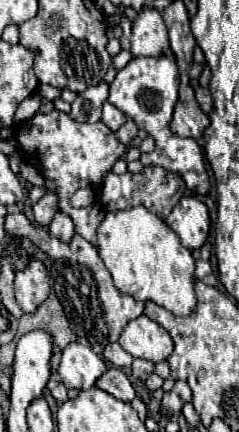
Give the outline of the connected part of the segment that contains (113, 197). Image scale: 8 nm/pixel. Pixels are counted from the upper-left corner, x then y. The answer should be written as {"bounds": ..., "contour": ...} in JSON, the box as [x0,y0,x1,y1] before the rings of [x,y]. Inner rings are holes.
{"bounds":[99,166,185,218],"contour":[[[147,166],[143,168],[143,172],[139,174],[131,174],[125,172],[121,176],[109,172],[105,176],[103,188],[101,188],[101,198],[99,202],[103,204],[105,210],[125,210],[125,208],[133,208],[133,206],[145,206],[147,210],[153,210],[153,214],[157,214],[159,218],[167,218],[169,212],[173,210],[173,206],[181,200],[185,192],[185,182],[181,180],[179,174],[169,172],[161,166]]]}

